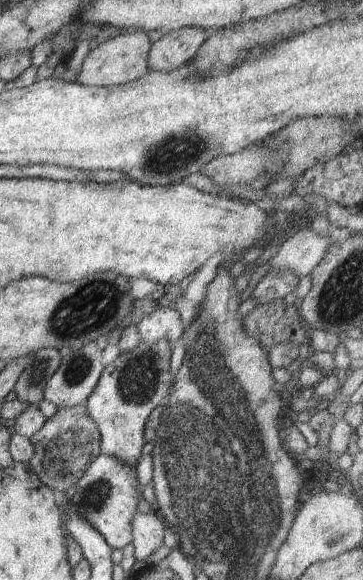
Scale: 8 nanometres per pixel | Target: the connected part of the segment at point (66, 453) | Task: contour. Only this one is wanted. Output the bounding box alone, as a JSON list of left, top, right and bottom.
[28,405,101,496]

